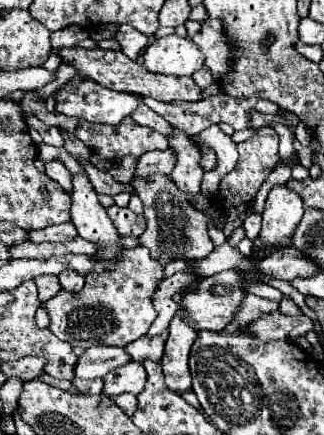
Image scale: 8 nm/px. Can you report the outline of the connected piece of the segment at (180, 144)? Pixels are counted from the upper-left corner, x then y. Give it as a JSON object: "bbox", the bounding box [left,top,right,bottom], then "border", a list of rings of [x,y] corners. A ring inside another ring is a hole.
{"bbox":[169,128,203,202],"border":[[[177,128],[173,130],[173,136],[169,136],[169,146],[177,152],[177,166],[171,172],[171,180],[179,190],[187,194],[187,200],[193,202],[193,196],[201,194],[201,178],[203,178],[203,168],[199,164],[201,152],[191,142],[191,138]]]}

